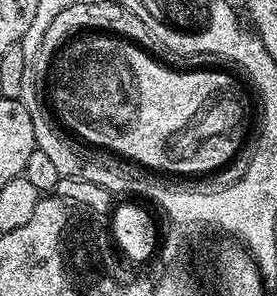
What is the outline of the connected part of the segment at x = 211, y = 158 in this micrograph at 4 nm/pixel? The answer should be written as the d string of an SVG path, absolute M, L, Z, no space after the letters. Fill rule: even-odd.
M89 31L84 35L77 35L66 40L52 61L53 66L49 69L47 101L54 114L56 114L55 112L61 113L62 122L60 121L60 124L62 126L65 124L75 136L82 137L87 144L98 145L101 149L110 149L111 152L118 153L119 156L126 157L129 161L134 161L137 167L144 167L146 170L156 171L162 175L208 175L228 165L237 156L238 149L246 140L245 97L241 94L240 87L225 73L216 73L213 69L189 69L186 73L180 73L177 69L168 69L168 64L149 56L144 49L139 48L132 41L126 41L124 37L104 31Z

